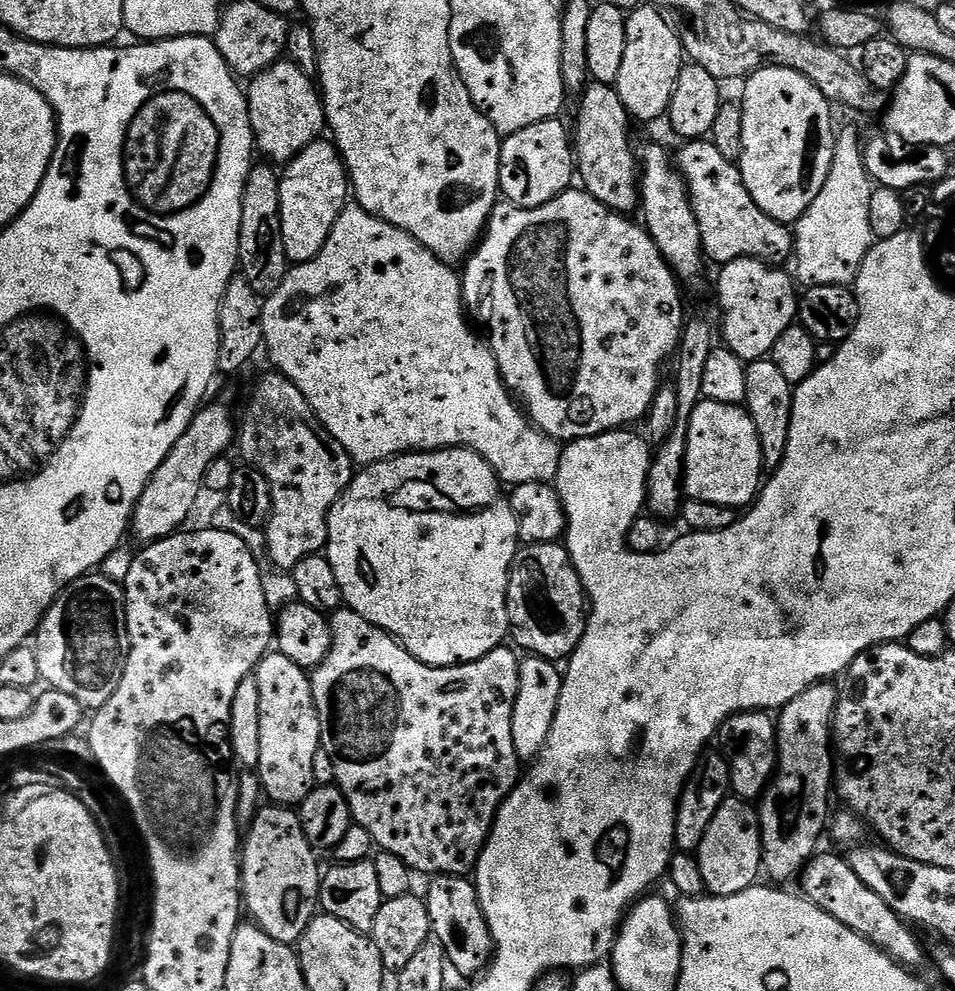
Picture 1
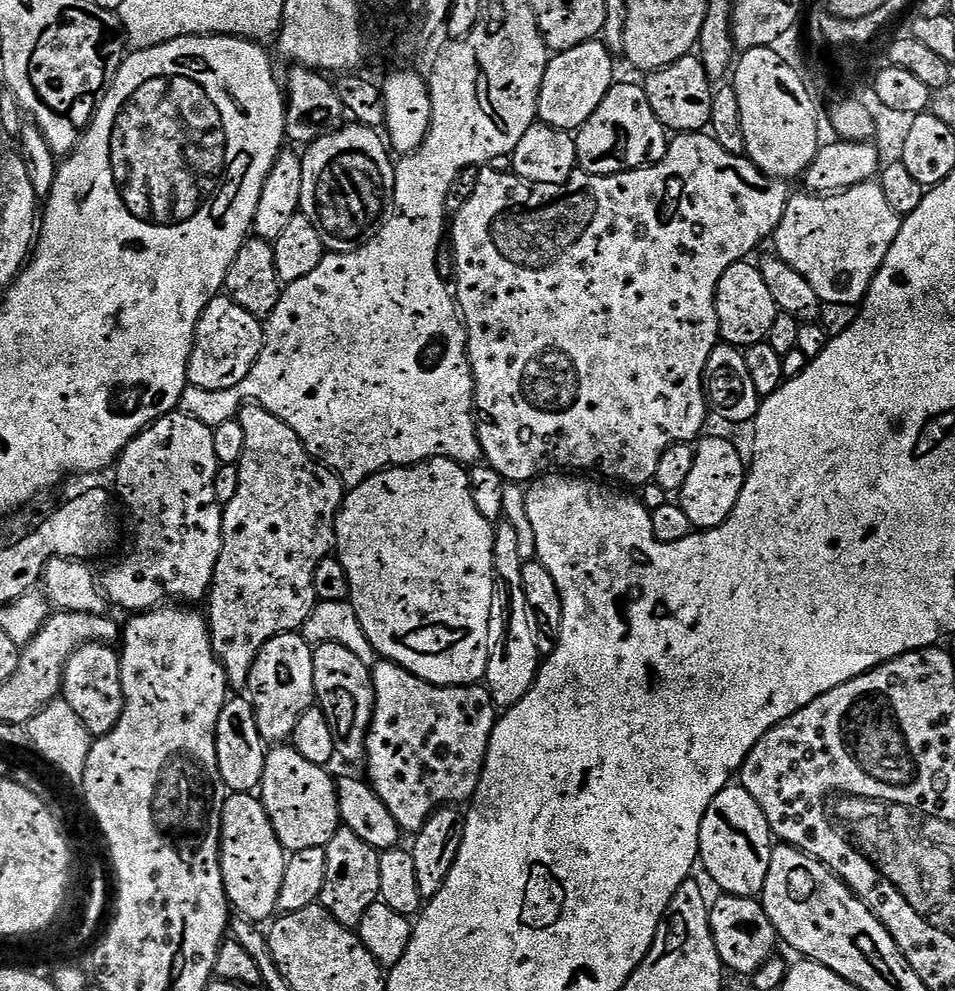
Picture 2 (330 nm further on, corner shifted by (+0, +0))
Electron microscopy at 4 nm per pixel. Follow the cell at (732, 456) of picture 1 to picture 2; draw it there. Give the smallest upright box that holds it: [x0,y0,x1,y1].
[678,436,746,530]

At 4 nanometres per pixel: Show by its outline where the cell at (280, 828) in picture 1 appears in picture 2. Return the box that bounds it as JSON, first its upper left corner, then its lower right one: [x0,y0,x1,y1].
[220,792,288,922]

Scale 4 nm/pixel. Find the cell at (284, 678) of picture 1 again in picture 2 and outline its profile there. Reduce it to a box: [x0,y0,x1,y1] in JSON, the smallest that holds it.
[247,631,317,746]

